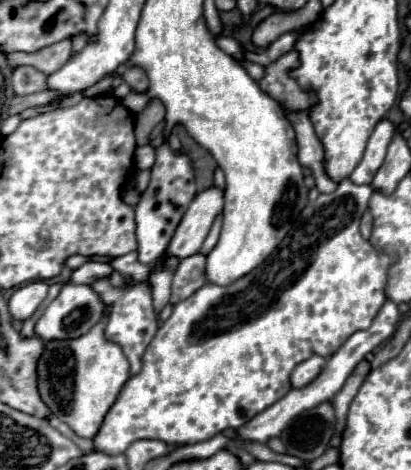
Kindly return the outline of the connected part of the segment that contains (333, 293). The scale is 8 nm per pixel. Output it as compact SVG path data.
M343 178L337 186L335 192L331 194L319 194L319 198L313 204L307 204L299 218L295 220L295 226L289 230L289 234L281 240L281 244L273 250L273 254L261 264L257 266L251 274L239 278L237 282L229 284L229 286L215 286L215 284L205 284L203 288L199 288L193 296L189 296L187 300L175 304L173 314L169 316L167 322L163 322L155 334L155 338L151 340L151 344L147 346L145 354L143 354L143 368L139 374L131 376L127 380L127 384L123 386L117 402L111 406L111 410L107 412L97 436L95 436L95 450L103 450L105 454L121 454L129 448L131 442L141 440L141 438L155 438L155 440L163 440L167 444L195 444L195 442L203 442L213 438L215 434L227 430L227 428L239 428L245 422L249 422L255 414L263 412L265 408L269 408L271 404L275 404L277 400L281 400L289 390L289 374L291 370L311 358L313 354L319 356L331 356L355 330L365 330L371 326L375 314L379 312L379 308L385 302L385 294L383 294L383 286L387 280L387 268L391 266L391 262L395 262L395 258L391 258L389 254L379 254L369 240L365 240L359 234L359 220L363 216L363 212L367 210L369 198L373 194L373 188L369 184L353 184L349 178Z

